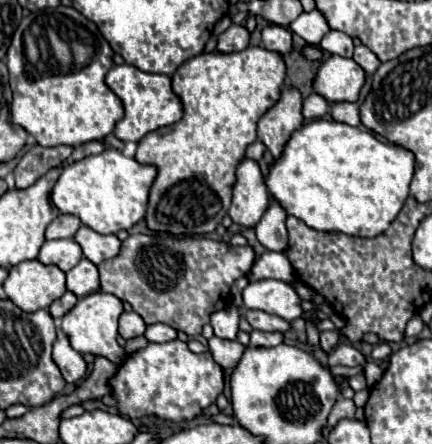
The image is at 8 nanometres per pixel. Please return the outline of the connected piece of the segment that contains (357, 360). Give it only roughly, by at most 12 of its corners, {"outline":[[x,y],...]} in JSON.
{"outline":[[340,343],[328,353],[330,365],[356,367],[366,359],[350,343]]}

